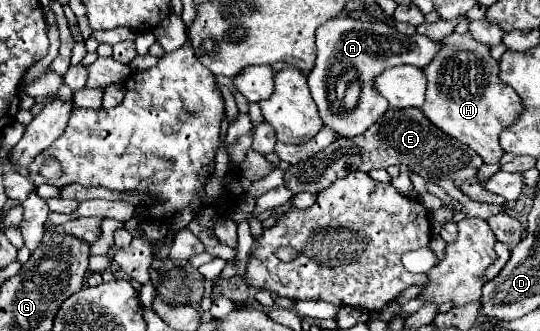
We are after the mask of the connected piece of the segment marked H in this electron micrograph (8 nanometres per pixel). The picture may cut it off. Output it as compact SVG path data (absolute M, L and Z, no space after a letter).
M452 33L444 39L444 47L424 69L428 93L422 111L444 133L472 145L484 163L498 163L504 155L498 139L504 127L516 123L524 105L510 87L498 79L498 63L490 57L490 47L474 41L470 33Z

